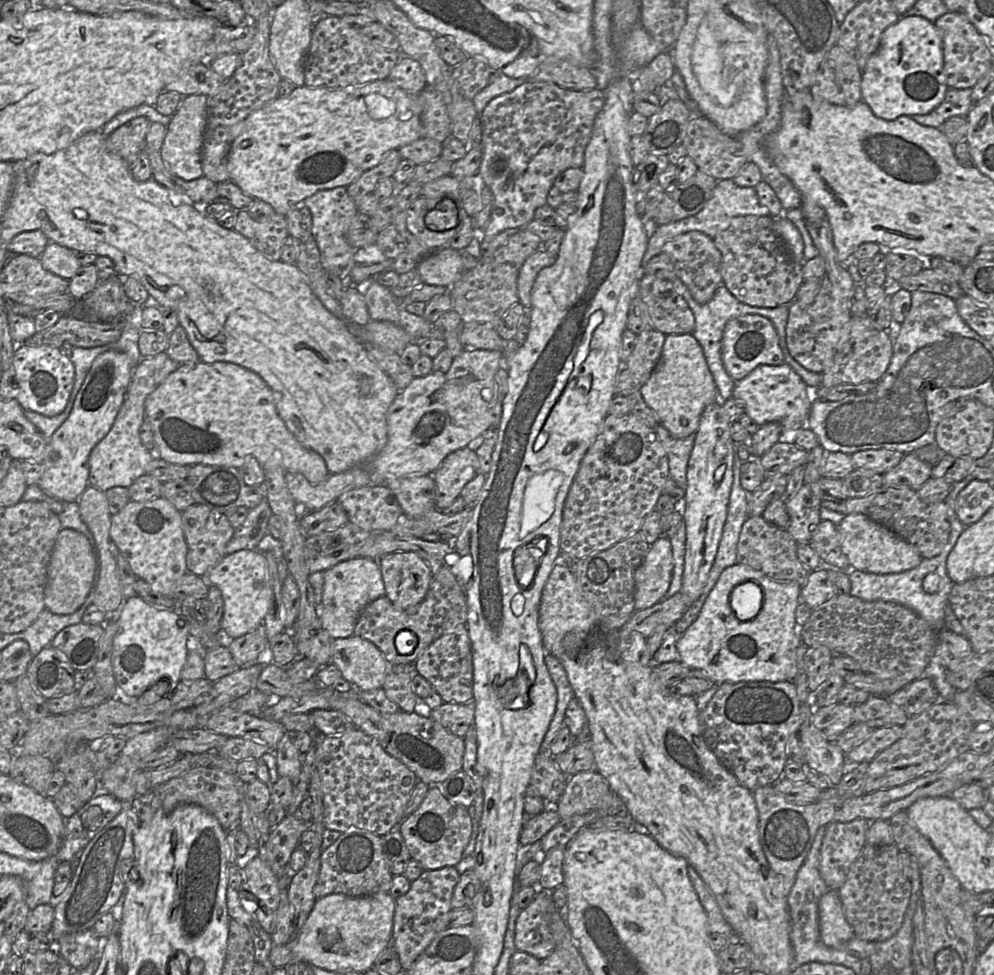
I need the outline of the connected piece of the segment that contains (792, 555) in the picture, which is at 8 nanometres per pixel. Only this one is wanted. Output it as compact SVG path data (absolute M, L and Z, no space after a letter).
M749 516L743 523L737 544L737 563L758 570L773 580L797 581L801 587L807 582L810 571L797 557L798 542L786 531L762 516Z

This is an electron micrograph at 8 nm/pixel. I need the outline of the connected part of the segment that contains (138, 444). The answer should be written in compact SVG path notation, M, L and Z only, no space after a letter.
M161 352L155 356L141 359L134 368L132 378L126 393L125 400L113 422L107 435L93 448L89 457L89 486L93 486L103 492L113 487L128 488L138 477L149 474L157 478L160 482L177 479L187 479L191 465L179 465L157 458L142 444L139 431L145 420L146 398L161 384L161 382L173 371L183 364L170 358L166 352Z

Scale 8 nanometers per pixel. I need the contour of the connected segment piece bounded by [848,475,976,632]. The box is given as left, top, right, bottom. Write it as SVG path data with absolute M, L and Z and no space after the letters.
M968 475L964 480L956 482L945 499L948 511L948 518L951 524L949 540L942 551L935 557L925 559L910 570L899 573L872 573L862 570L850 569L848 577L851 581L850 595L865 601L888 601L903 605L923 618L935 631L945 629L944 615L945 607L948 605L948 597L954 583L947 574L946 561L955 546L959 536L963 532L964 524L955 517L955 502L960 491L973 479Z

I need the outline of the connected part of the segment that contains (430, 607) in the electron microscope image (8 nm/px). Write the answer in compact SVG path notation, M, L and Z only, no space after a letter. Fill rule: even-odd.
M432 577L426 597L416 607L400 609L386 596L371 602L361 612L354 635L372 642L390 665L414 664L432 642L457 626L466 625L467 608L465 587L461 587L458 583L444 584ZM404 630L414 633L417 637L417 645L410 655L398 653L395 644L396 636Z

